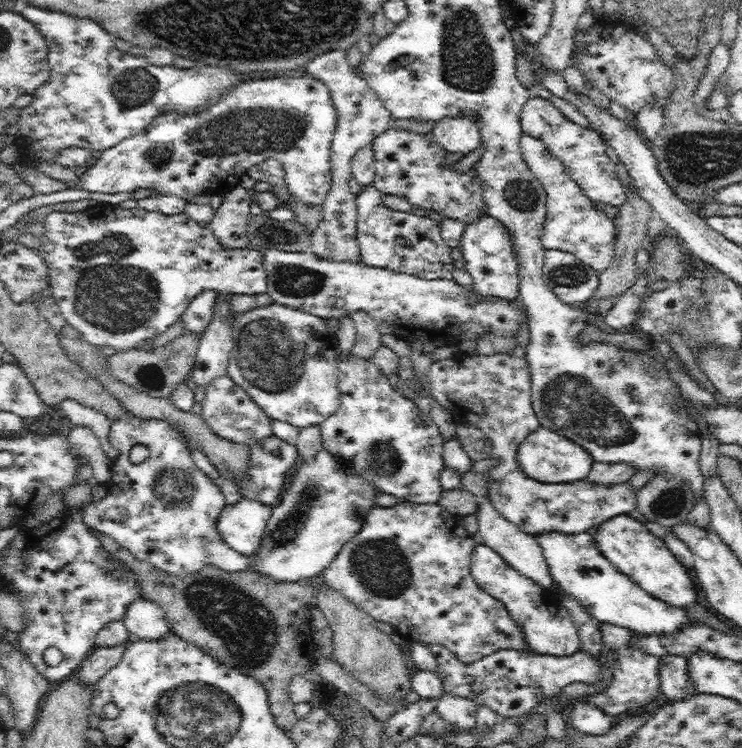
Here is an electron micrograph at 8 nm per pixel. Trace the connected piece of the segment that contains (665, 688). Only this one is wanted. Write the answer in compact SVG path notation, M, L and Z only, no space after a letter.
M676 654L661 658L660 691L668 702L677 702L698 695L689 683L687 659Z

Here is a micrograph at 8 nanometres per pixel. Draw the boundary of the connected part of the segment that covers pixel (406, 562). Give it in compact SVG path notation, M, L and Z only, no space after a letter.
M400 501L391 507L374 507L368 515L356 536L353 536L346 544L343 544L342 550L338 552L336 558L327 566L321 576L321 582L325 582L327 586L337 590L344 598L356 603L358 608L366 611L374 620L387 622L391 624L396 633L400 634L408 642L420 642L424 645L441 645L454 653L458 660L463 664L474 664L486 656L500 650L528 650L528 644L524 639L522 628L518 622L514 620L505 604L495 599L492 595L482 591L474 577L471 575L471 564L473 559L474 547L476 541L472 539L472 535L464 528L462 516L448 512L447 508L440 506L438 503L416 504L408 501Z

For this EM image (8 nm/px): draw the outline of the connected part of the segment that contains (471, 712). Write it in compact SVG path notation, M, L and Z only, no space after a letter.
M444 693L442 698L438 700L436 710L442 720L465 732L466 730L474 730L475 715L478 709L478 704L475 701Z

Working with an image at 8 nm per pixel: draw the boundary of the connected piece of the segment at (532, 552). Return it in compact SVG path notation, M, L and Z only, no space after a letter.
M489 499L478 502L478 510L475 512L475 517L478 523L477 532L482 536L483 543L494 549L514 570L531 578L547 590L553 590L557 587L550 574L542 547L537 539L534 539L533 535L522 532L513 522L506 520Z

